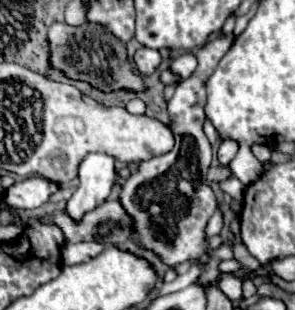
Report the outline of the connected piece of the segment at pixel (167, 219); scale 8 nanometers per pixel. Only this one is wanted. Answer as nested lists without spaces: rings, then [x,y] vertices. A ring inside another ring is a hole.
[[[224,36],[224,38],[214,38],[210,44],[206,44],[198,54],[198,68],[194,70],[194,74],[186,80],[180,82],[180,86],[176,88],[174,96],[168,102],[168,112],[170,112],[170,128],[176,136],[176,144],[174,150],[164,154],[164,156],[154,156],[152,160],[140,162],[138,170],[126,180],[126,184],[122,186],[122,194],[120,194],[120,202],[124,204],[126,212],[136,220],[136,234],[142,240],[144,248],[154,250],[168,266],[180,266],[186,260],[198,260],[200,256],[206,254],[206,236],[204,236],[204,226],[208,222],[208,218],[214,214],[216,210],[216,198],[212,188],[208,186],[206,180],[206,172],[212,160],[212,148],[210,142],[202,130],[202,122],[206,118],[204,114],[204,106],[206,106],[206,80],[210,78],[210,74],[216,70],[216,64],[220,62],[220,58],[230,50],[234,42],[234,36]]]

